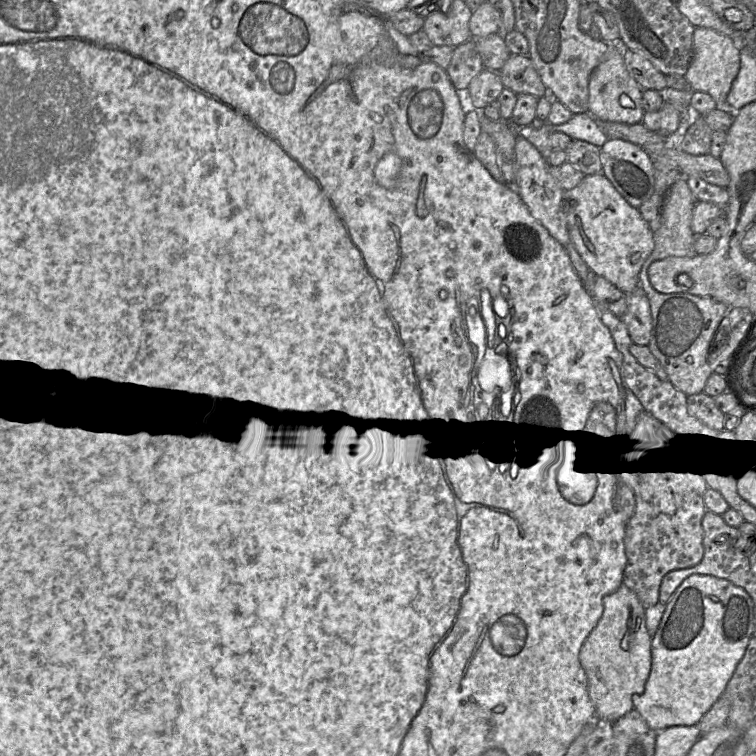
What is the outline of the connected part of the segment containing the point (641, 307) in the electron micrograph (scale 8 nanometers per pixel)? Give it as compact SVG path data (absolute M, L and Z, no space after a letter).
M640 287L625 294L627 298L627 309L620 319L626 325L633 343L644 346L648 345L652 328L651 309L648 297Z

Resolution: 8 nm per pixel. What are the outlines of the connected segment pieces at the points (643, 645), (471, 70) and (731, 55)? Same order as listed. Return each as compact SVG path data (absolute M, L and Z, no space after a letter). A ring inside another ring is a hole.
M624 583L603 598L603 613L582 644L579 660L587 677L587 688L598 719L614 722L633 709L632 696L644 692L650 674L651 636L646 628L645 608L637 595Z
M471 38L454 48L450 64L445 70L454 87L462 90L468 88L483 69L476 39Z
M695 28L693 32L692 59L684 75L692 91L709 94L716 103L716 109L730 110L726 99L739 69L740 45L738 45L737 39L710 28Z

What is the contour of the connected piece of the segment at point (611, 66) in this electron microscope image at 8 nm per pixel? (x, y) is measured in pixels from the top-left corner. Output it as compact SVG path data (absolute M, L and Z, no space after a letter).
M622 39L610 44L607 60L598 65L589 79L589 107L588 112L599 122L619 122L626 124L641 123L645 111L642 107L643 89L628 72L624 55L628 49Z

